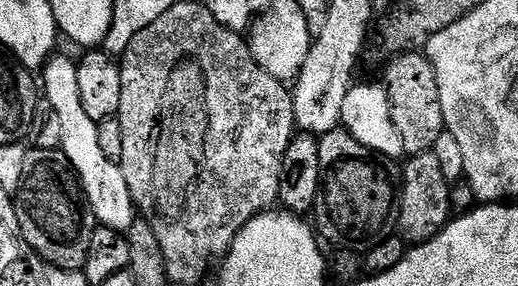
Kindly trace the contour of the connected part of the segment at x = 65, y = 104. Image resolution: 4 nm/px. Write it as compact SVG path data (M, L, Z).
M51 57L42 68L40 86L44 91L45 101L50 102L52 108L56 108L56 113L60 115L60 125L64 131L60 148L66 153L78 173L78 178L82 181L95 219L103 226L126 232L135 222L136 207L128 192L128 184L122 175L121 165L104 156L104 151L100 149L98 123L92 120L92 116L88 116L88 112L84 112L84 103L80 100L80 80L76 80L77 61L73 57L71 59L58 57Z

